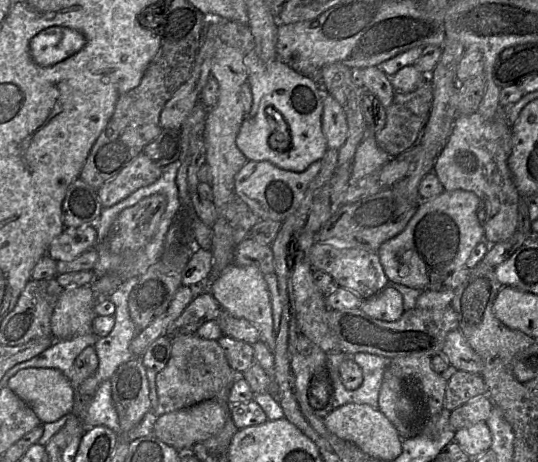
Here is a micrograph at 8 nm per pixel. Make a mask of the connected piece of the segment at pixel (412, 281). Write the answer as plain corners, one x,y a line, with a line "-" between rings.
461,189
444,190
431,199
422,200
403,231
385,241
376,252
389,282
425,290
428,284
440,276
464,267
475,246
485,241
484,227
477,214
479,203
480,198
475,193

